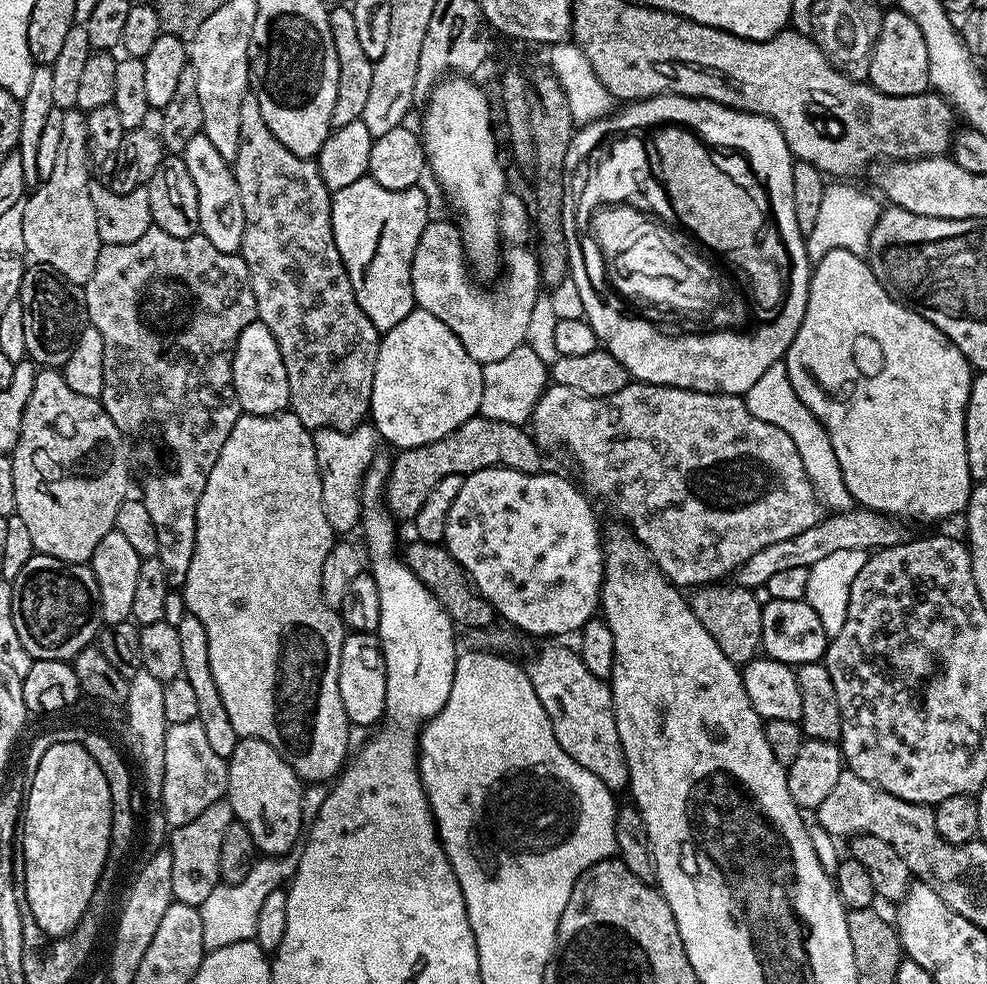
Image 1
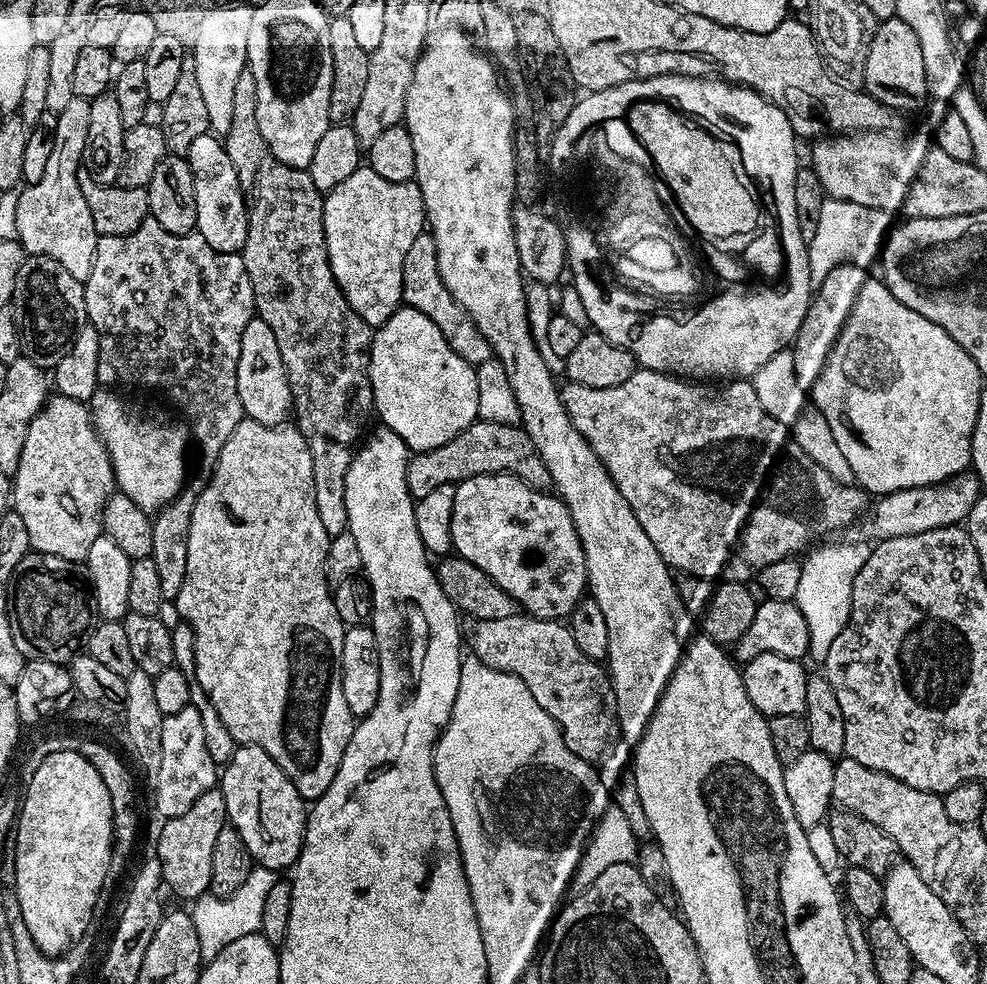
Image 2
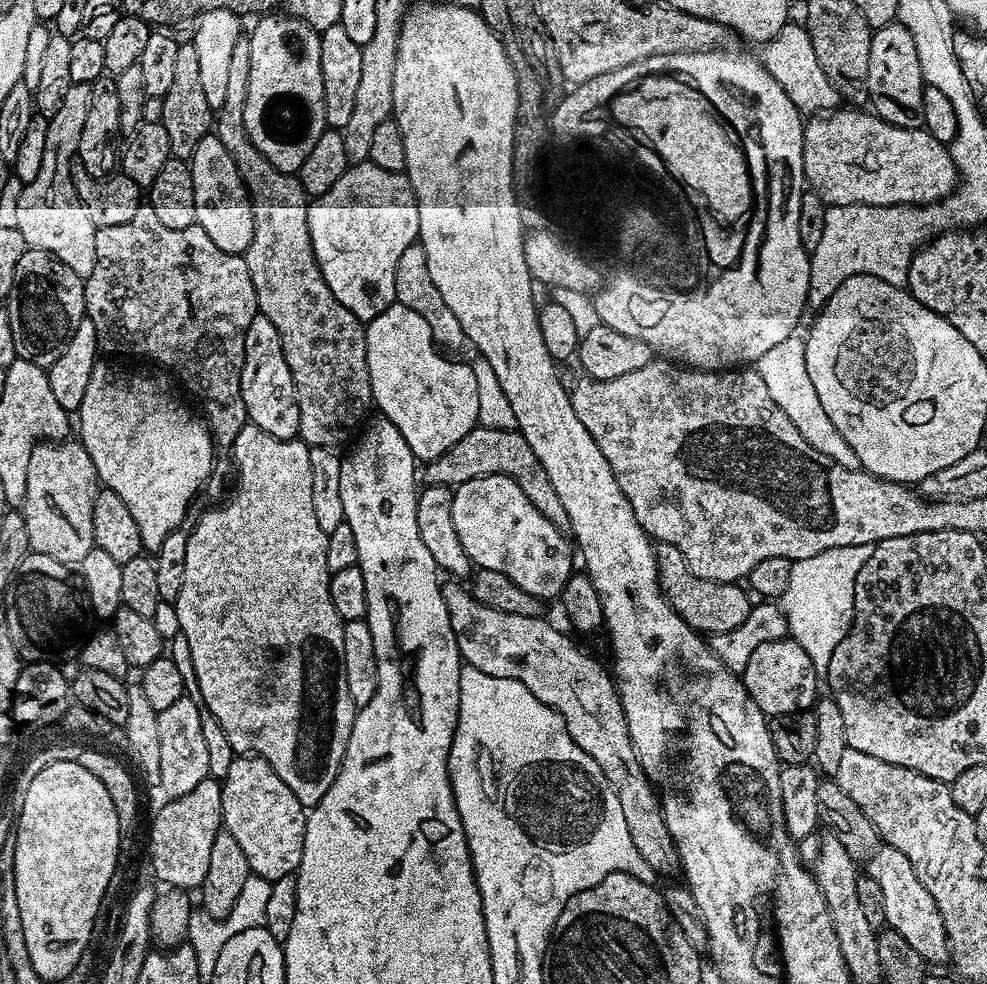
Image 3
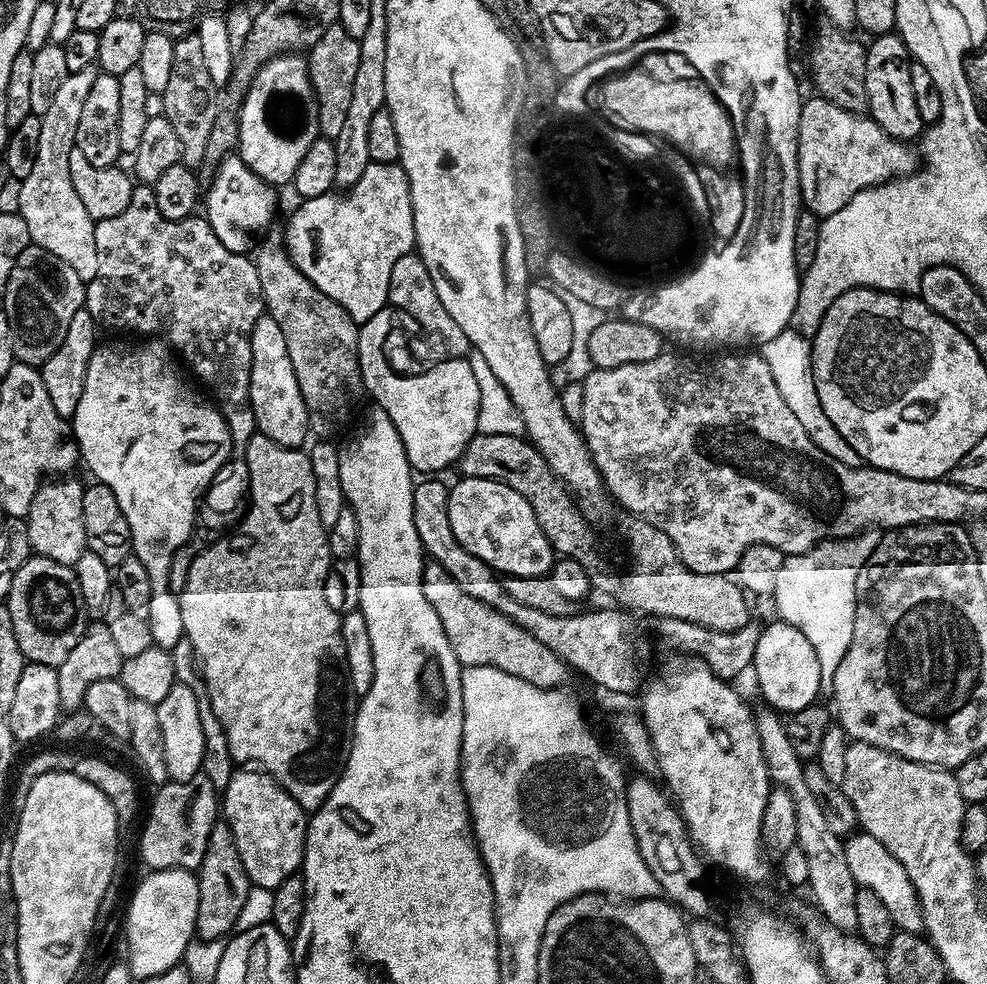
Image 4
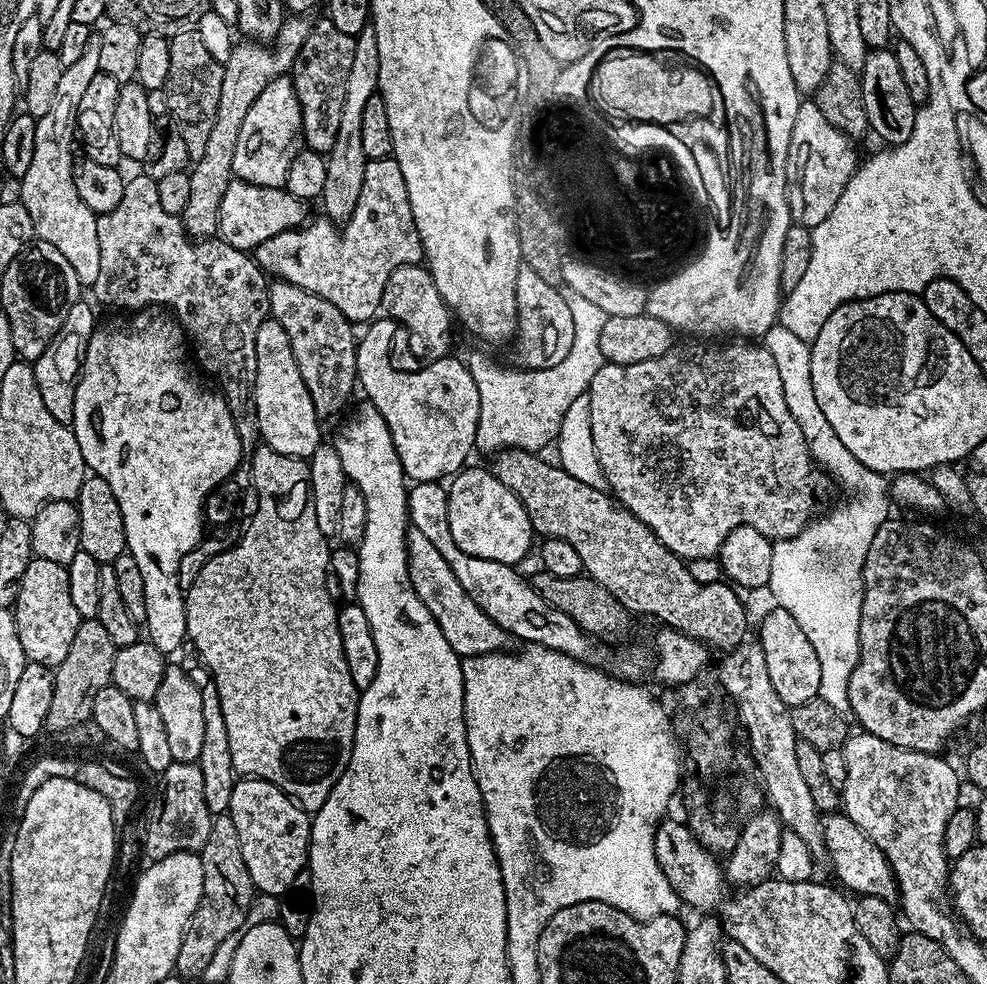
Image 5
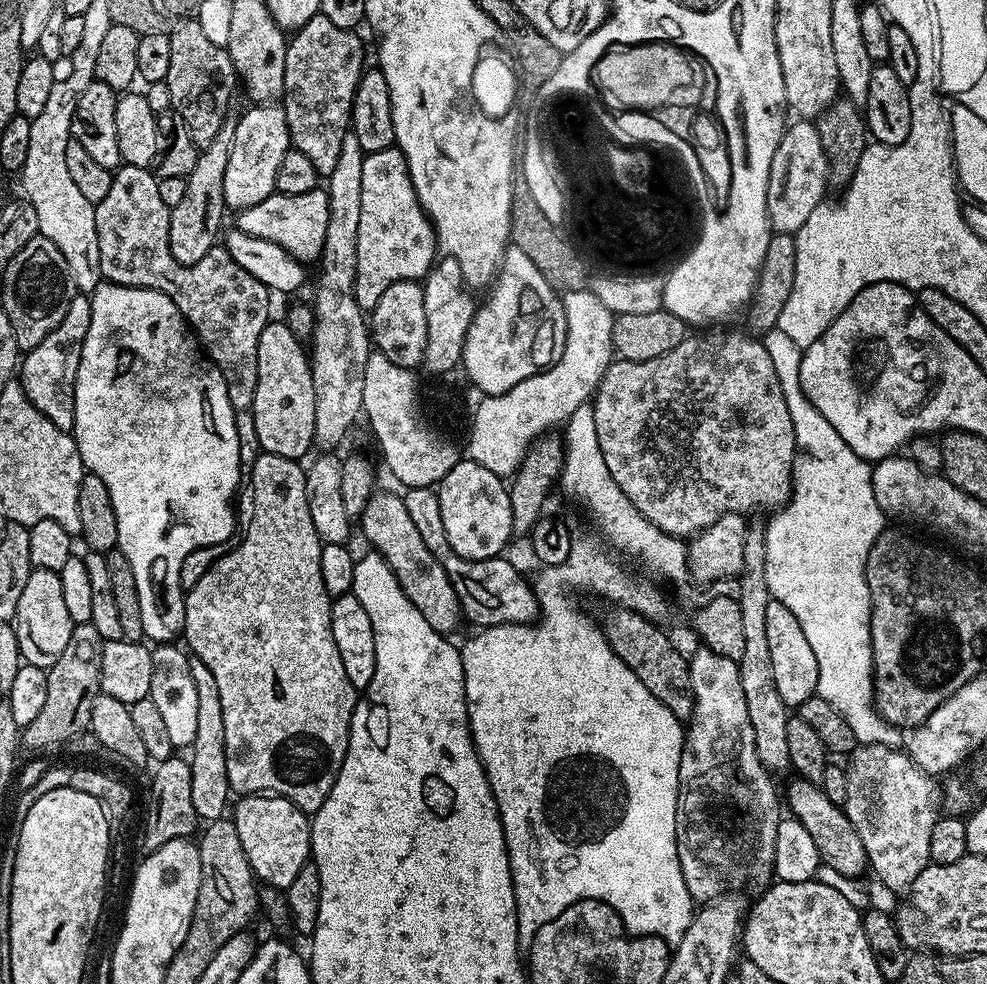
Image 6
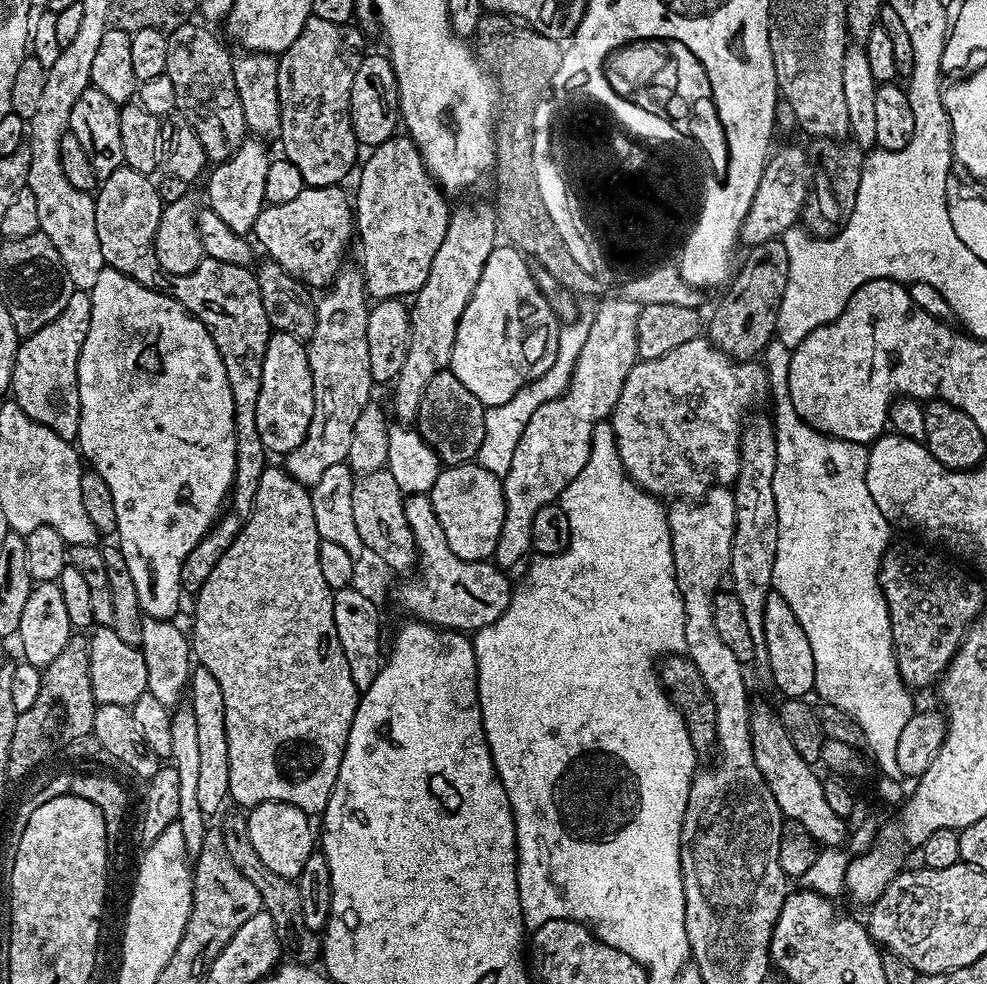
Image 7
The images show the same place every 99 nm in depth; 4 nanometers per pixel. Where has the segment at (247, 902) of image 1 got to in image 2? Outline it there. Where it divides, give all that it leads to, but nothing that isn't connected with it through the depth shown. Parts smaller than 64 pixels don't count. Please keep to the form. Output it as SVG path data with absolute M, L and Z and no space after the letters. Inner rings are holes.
M254 866L250 874L246 874L246 882L242 882L242 886L238 886L238 890L234 890L232 896L205 894L191 901L190 915L194 922L194 930L198 930L201 961L210 961L230 942L244 940L246 934L259 932L266 898L277 879L277 873L273 869Z

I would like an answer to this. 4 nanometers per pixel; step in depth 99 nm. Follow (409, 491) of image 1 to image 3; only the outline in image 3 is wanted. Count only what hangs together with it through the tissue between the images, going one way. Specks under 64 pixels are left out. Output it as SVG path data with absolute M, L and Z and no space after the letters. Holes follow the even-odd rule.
M474 427L470 434L466 434L466 438L456 438L454 446L450 446L446 454L427 461L423 465L422 476L423 479L425 476L428 484L446 486L453 490L462 482L470 482L483 476L514 478L514 482L522 486L522 494L526 494L526 498L530 498L530 502L534 502L534 506L538 506L538 510L546 514L546 518L550 518L554 526L561 530L569 527L568 515L566 510L562 510L562 502L546 475L546 469L542 467L542 462L538 462L538 454L530 450L530 442L526 442L526 438L518 430Z

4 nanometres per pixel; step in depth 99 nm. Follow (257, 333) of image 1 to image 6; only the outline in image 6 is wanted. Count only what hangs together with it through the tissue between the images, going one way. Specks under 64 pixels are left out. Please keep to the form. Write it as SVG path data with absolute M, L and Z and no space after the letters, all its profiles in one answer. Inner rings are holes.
M273 319L262 330L262 338L258 340L258 382L252 407L254 430L258 430L261 449L295 461L313 451L316 429L312 365L305 345L303 348L300 344L303 344L301 337L292 333L283 319Z

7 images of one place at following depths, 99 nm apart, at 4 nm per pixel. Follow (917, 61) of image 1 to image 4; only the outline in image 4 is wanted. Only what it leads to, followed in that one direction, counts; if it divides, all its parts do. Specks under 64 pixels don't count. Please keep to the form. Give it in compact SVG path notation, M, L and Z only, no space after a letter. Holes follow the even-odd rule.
M899 34L877 36L871 43L872 45L869 43L866 48L864 75L868 99L867 115L895 140L915 141L925 131L926 125L922 114L918 114L917 104L914 103L914 85L910 83L913 61L909 57L908 47Z

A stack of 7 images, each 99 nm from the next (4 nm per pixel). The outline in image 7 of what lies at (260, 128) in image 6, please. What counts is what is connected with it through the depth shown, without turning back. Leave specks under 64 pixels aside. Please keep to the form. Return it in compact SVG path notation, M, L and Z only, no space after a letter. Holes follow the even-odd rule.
M248 138L245 139L244 145L238 149L235 154L228 160L221 160L215 165L216 168L207 173L208 180L208 200L207 207L214 210L214 214L218 214L218 218L222 218L222 222L226 222L226 226L230 226L230 230L241 234L248 234L255 229L258 214L266 206L264 195L266 194L266 172L268 170L268 162L270 153L263 139Z

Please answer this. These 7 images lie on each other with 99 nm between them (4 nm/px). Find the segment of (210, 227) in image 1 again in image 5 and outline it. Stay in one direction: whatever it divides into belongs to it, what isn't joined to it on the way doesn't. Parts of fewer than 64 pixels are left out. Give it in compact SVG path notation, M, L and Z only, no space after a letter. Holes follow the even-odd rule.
M233 179L232 185L222 198L218 236L235 248L254 250L262 242L266 242L266 238L274 238L274 234L301 227L309 219L308 208L305 201L294 198L294 194L290 194L285 187L267 188L247 184L245 180Z

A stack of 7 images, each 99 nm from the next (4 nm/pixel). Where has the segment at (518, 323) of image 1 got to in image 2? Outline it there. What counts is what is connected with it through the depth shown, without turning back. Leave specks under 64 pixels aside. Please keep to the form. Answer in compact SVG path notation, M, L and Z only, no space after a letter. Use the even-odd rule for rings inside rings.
M425 230L414 238L414 243L410 245L410 250L406 254L406 262L402 262L402 294L404 295L403 303L407 307L418 310L442 330L442 338L462 358L470 365L478 365L487 360L493 359L492 348L486 342L486 338L474 326L474 322L462 310L462 306L446 290L442 278L438 274L438 258L436 257L436 243L432 237L431 231Z

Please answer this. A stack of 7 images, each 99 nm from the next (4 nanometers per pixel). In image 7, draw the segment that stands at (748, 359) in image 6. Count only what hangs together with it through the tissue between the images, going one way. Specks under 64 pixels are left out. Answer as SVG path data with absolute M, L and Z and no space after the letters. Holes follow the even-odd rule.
M703 335L695 336L690 342L682 342L682 346L676 347L675 350L670 350L670 354L662 354L662 358L637 359L636 364L630 370L630 374L626 374L626 386L622 386L622 394L618 394L618 402L614 406L610 417L614 438L618 446L618 454L622 458L625 474L635 484L639 484L645 492L650 492L657 498L665 498L664 496L676 496L672 498L703 498L708 489L715 484L720 486L731 485L735 481L740 469L740 433L746 424L744 415L764 395L769 395L770 392L767 371L759 363L757 364L756 362L733 360L732 357L728 356L725 352L721 352L711 340Z

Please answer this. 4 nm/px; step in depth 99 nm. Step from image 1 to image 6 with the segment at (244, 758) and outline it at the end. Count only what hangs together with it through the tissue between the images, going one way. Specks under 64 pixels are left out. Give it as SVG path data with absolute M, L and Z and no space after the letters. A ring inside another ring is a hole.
M257 794L255 796L240 796L237 801L237 804L236 801L234 804L234 812L236 808L234 819L238 838L242 838L242 850L255 875L271 888L287 890L290 882L294 882L294 878L298 878L298 870L302 870L302 866L309 863L310 860L312 829L309 817L297 804L290 802L285 796Z

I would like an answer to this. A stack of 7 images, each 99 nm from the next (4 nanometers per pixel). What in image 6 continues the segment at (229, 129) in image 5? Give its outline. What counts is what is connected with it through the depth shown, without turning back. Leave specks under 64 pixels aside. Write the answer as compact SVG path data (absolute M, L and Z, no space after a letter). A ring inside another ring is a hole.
M218 139L197 155L194 170L186 178L186 195L182 202L178 202L178 206L170 210L168 245L170 254L180 264L202 262L202 258L206 258L208 251L217 243L220 223L224 220L224 212L226 213L222 178L226 174L228 150L229 145L223 139Z

